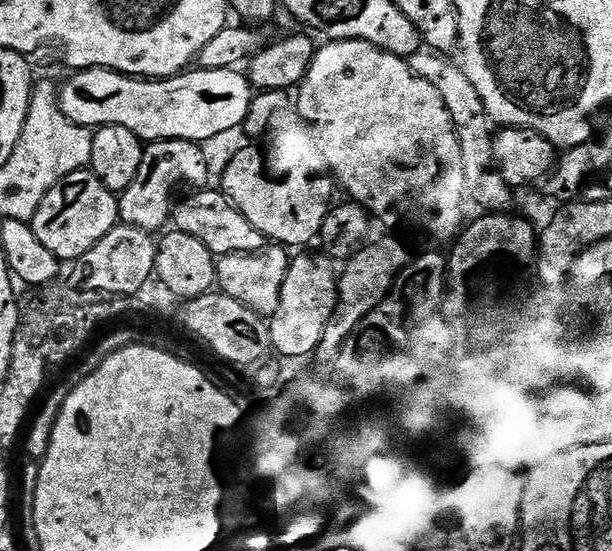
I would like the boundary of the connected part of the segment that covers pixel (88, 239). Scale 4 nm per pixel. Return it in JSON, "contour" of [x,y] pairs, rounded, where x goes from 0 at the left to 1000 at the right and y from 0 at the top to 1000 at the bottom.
{"contour":[[[119,312],[78,345],[52,405],[59,432],[65,432],[65,439],[72,439],[72,446],[78,446],[78,454],[85,454],[96,474],[119,475],[144,461],[144,454],[150,454],[150,446],[157,446],[170,425],[193,412],[193,356],[176,347],[154,312]]]}

